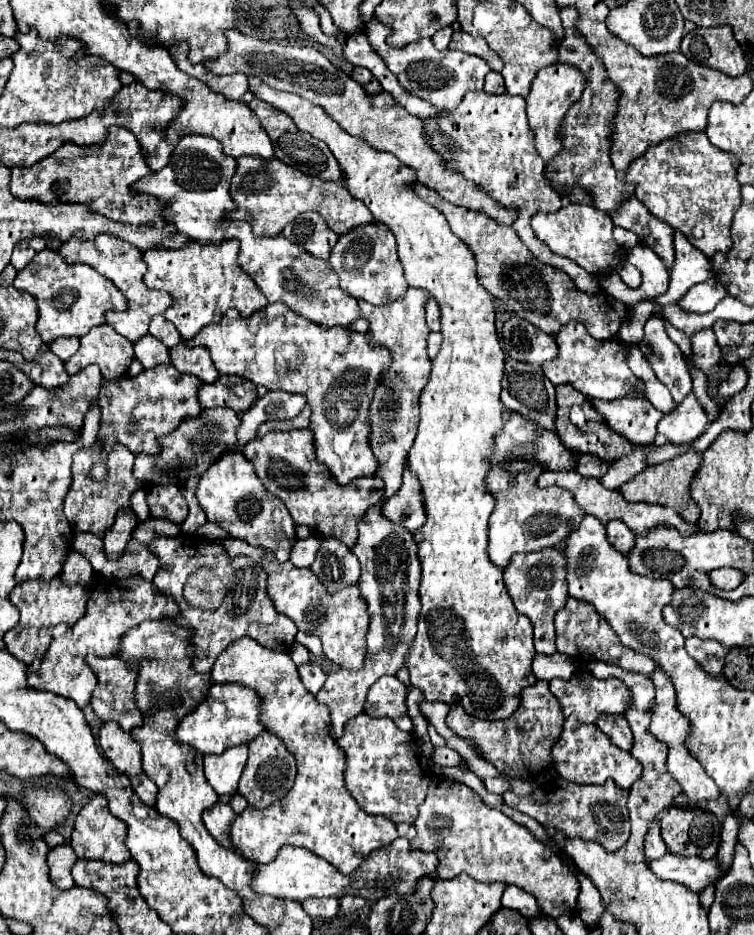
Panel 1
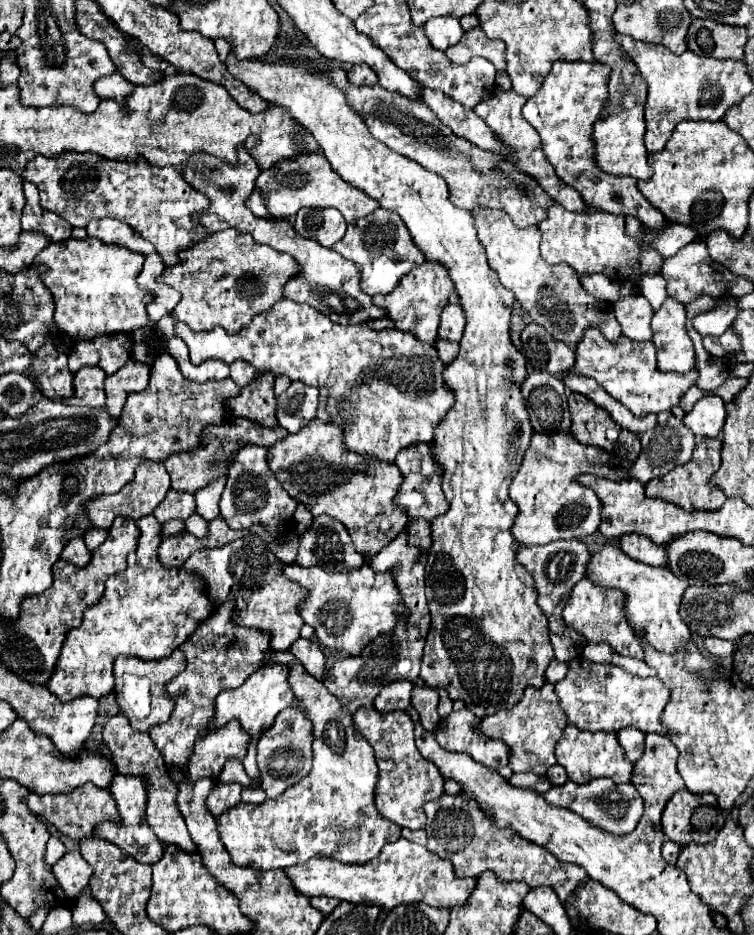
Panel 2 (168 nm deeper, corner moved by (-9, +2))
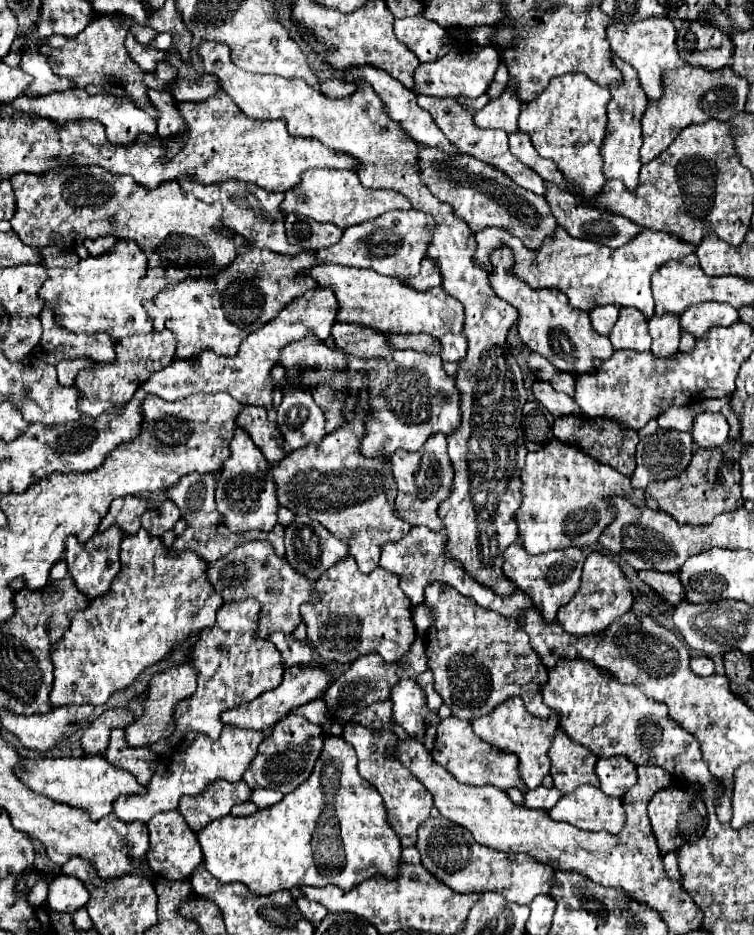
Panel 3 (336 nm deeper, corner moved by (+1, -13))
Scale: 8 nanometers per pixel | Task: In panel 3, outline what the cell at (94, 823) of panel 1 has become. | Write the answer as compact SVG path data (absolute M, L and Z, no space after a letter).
M224 725L218 741L208 739L208 735L198 735L186 751L182 751L178 755L168 755L168 757L164 757L166 763L162 763L162 761L158 763L146 795L126 795L126 797L118 799L118 803L114 803L116 817L120 817L126 823L132 823L132 821L146 823L156 813L176 809L178 799L182 795L198 795L214 779L226 779L230 783L240 781L246 767L256 757L258 745L262 741L264 741L262 731L246 731L246 729L238 729L232 725Z

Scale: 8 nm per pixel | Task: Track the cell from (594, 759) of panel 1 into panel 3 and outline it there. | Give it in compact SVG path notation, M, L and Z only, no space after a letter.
M556 731L548 757L552 763L550 775L554 779L554 787L562 789L562 793L570 793L584 783L598 787L598 777L594 775L594 763L598 757L586 747L570 741L564 731Z

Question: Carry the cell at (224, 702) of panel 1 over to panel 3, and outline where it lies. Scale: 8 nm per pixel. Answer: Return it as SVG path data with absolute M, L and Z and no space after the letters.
M290 667L284 673L284 681L282 685L278 685L272 691L262 693L258 699L250 701L250 703L242 703L240 707L234 707L234 711L224 711L222 713L222 721L224 723L234 723L234 727L242 727L242 729L266 729L270 725L274 725L276 721L280 721L284 715L288 715L292 709L306 705L318 697L322 697L326 693L326 689L332 685L334 677L328 669L320 669L320 667Z

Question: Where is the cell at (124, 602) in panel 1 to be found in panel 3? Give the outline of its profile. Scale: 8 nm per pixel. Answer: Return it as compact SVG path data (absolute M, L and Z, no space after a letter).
M140 529L136 535L124 535L120 557L122 569L116 575L110 591L92 599L86 609L74 611L68 631L58 643L52 643L50 647L54 665L54 689L50 693L52 707L68 703L106 703L114 691L132 685L132 681L146 667L164 659L178 641L200 633L204 627L212 627L216 623L216 609L224 603L224 599L214 591L212 583L208 581L208 561L200 559L198 553L178 553L166 547L160 537L154 537L148 531Z

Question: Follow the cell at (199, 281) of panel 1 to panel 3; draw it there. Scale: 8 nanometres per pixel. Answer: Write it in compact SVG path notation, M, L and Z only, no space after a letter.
M252 247L242 251L234 265L236 269L224 269L214 279L186 279L176 285L167 285L154 297L157 306L166 307L166 327L178 339L176 359L204 349L212 349L224 357L234 357L246 335L262 327L262 323L274 319L274 315L278 315L278 311L290 303L290 299L296 299L308 289L318 287L316 279L306 273L318 265L316 253L312 251L288 257L268 249Z

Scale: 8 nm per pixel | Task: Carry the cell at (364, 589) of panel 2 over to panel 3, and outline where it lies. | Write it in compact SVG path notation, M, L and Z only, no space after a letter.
M348 555L340 559L326 575L322 575L314 587L322 593L322 601L316 605L308 605L306 617L302 621L306 623L308 629L308 643L324 657L332 659L336 663L352 663L360 655L370 655L378 653L384 661L396 663L402 655L410 651L410 645L416 641L416 627L412 621L412 603L404 595L404 591L398 585L398 577L390 575L390 571L382 571L382 567L376 567L372 573L364 575L354 557Z

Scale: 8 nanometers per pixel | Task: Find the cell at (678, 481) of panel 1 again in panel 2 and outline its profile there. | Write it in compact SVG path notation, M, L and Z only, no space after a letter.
M704 438L704 440L700 440L696 444L694 454L692 454L692 460L688 464L676 466L666 476L654 478L654 480L650 480L646 484L648 498L668 500L668 502L684 508L686 512L694 512L694 510L714 512L714 510L718 510L726 502L726 496L720 492L720 488L712 488L710 478L720 468L720 448L722 448L722 442L716 440L716 438Z

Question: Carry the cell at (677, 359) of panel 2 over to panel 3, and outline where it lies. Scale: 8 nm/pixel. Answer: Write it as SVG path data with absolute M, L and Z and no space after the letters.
M662 313L650 317L652 353L658 357L670 357L678 351L680 341L680 317Z

